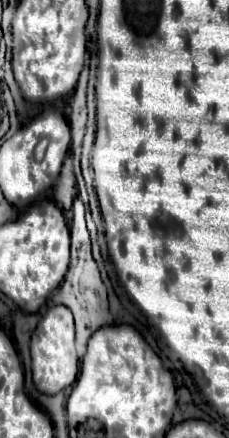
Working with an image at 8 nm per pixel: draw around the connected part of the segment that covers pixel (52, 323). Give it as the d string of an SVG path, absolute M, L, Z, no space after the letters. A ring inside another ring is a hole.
M52 305L48 309L48 313L38 323L32 335L30 351L32 351L32 379L34 379L34 387L40 393L56 395L68 389L76 381L78 355L74 349L74 319L72 319L70 309L66 309L64 305Z

